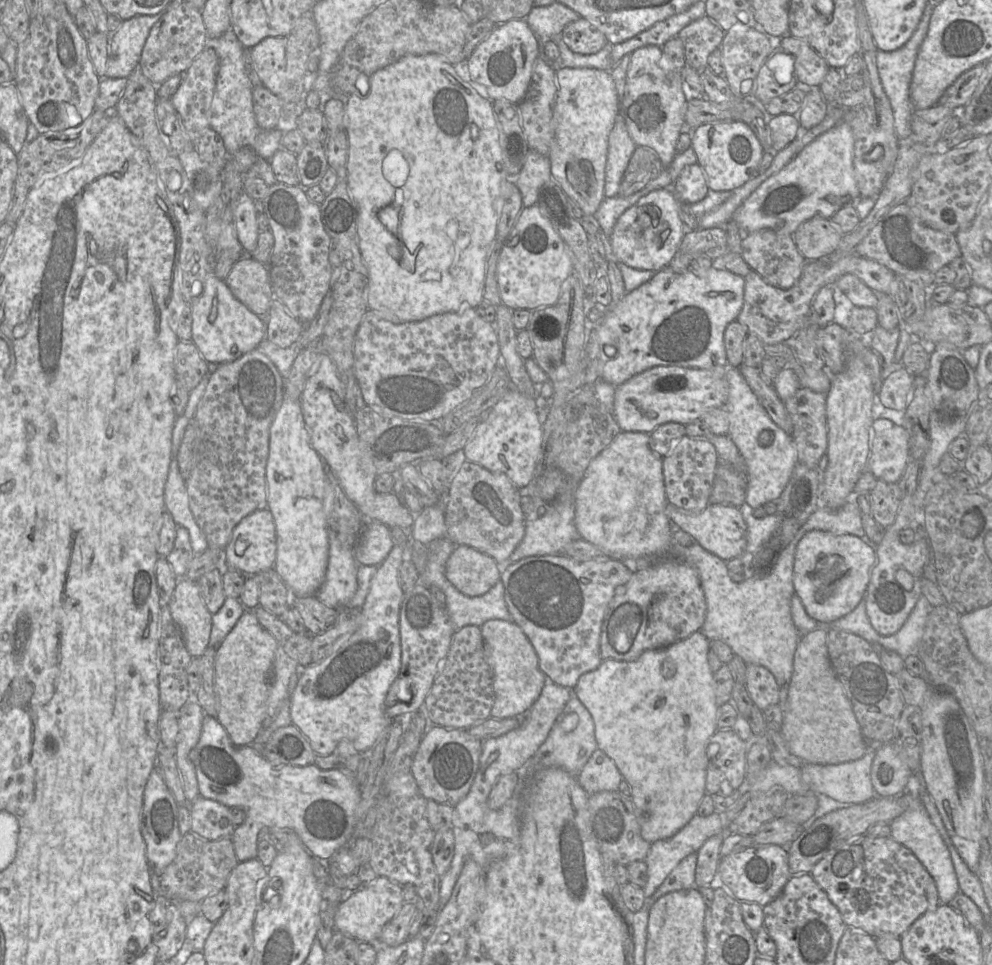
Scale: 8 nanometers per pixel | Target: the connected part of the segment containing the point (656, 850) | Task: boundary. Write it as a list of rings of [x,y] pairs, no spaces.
[[[714,811],[708,816],[700,816],[696,813],[690,821],[672,837],[660,839],[652,843],[644,859],[647,865],[647,882],[643,887],[645,897],[653,895],[677,864],[690,853],[697,852],[709,837],[723,831],[727,833],[727,824],[728,822],[723,819],[723,813]]]

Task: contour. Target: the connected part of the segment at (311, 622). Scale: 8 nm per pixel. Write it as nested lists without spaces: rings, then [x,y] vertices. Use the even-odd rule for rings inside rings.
[[[315,595],[292,597],[292,607],[300,614],[306,632],[319,635],[330,629],[336,622],[339,609],[328,607]]]

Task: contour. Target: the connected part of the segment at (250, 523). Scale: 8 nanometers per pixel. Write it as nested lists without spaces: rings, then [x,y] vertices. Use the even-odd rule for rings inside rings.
[[[268,508],[256,510],[245,516],[232,530],[230,541],[223,550],[223,569],[236,570],[247,576],[274,569],[277,551],[276,527]],[[241,541],[246,548],[242,555],[235,553],[235,544]]]

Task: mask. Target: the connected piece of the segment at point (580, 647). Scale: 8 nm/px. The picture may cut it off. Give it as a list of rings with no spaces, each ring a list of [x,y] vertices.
[[[563,554],[529,556],[502,565],[501,581],[508,611],[533,646],[539,668],[546,679],[573,689],[580,676],[601,664],[600,636],[608,605],[618,586],[626,584],[632,572],[621,560],[598,557],[587,561],[572,559]]]

